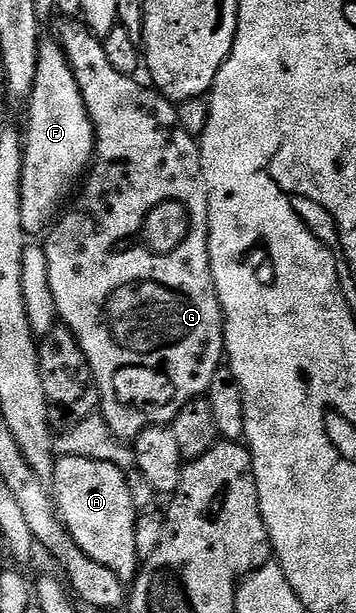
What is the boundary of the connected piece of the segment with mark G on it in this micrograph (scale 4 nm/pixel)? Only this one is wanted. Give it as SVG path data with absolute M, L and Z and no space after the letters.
M64 20L61 24L58 45L68 58L72 75L76 77L76 87L80 90L92 126L96 130L96 152L94 165L83 183L84 195L77 200L76 207L68 215L65 213L47 231L48 242L45 241L43 247L46 252L46 264L50 264L50 288L54 292L57 319L74 332L94 372L94 380L100 389L99 413L116 433L117 438L135 440L146 428L169 425L176 419L178 412L182 412L187 402L207 395L210 380L214 380L214 372L222 368L226 358L224 313L220 310L220 301L216 295L208 259L208 190L204 187L204 176L200 173L200 147L197 139L190 137L178 124L176 106L155 89L135 82L137 79L133 75L118 72L118 68L114 68L114 64L106 60L103 41L79 21L76 21L77 23L74 21L76 20Z

